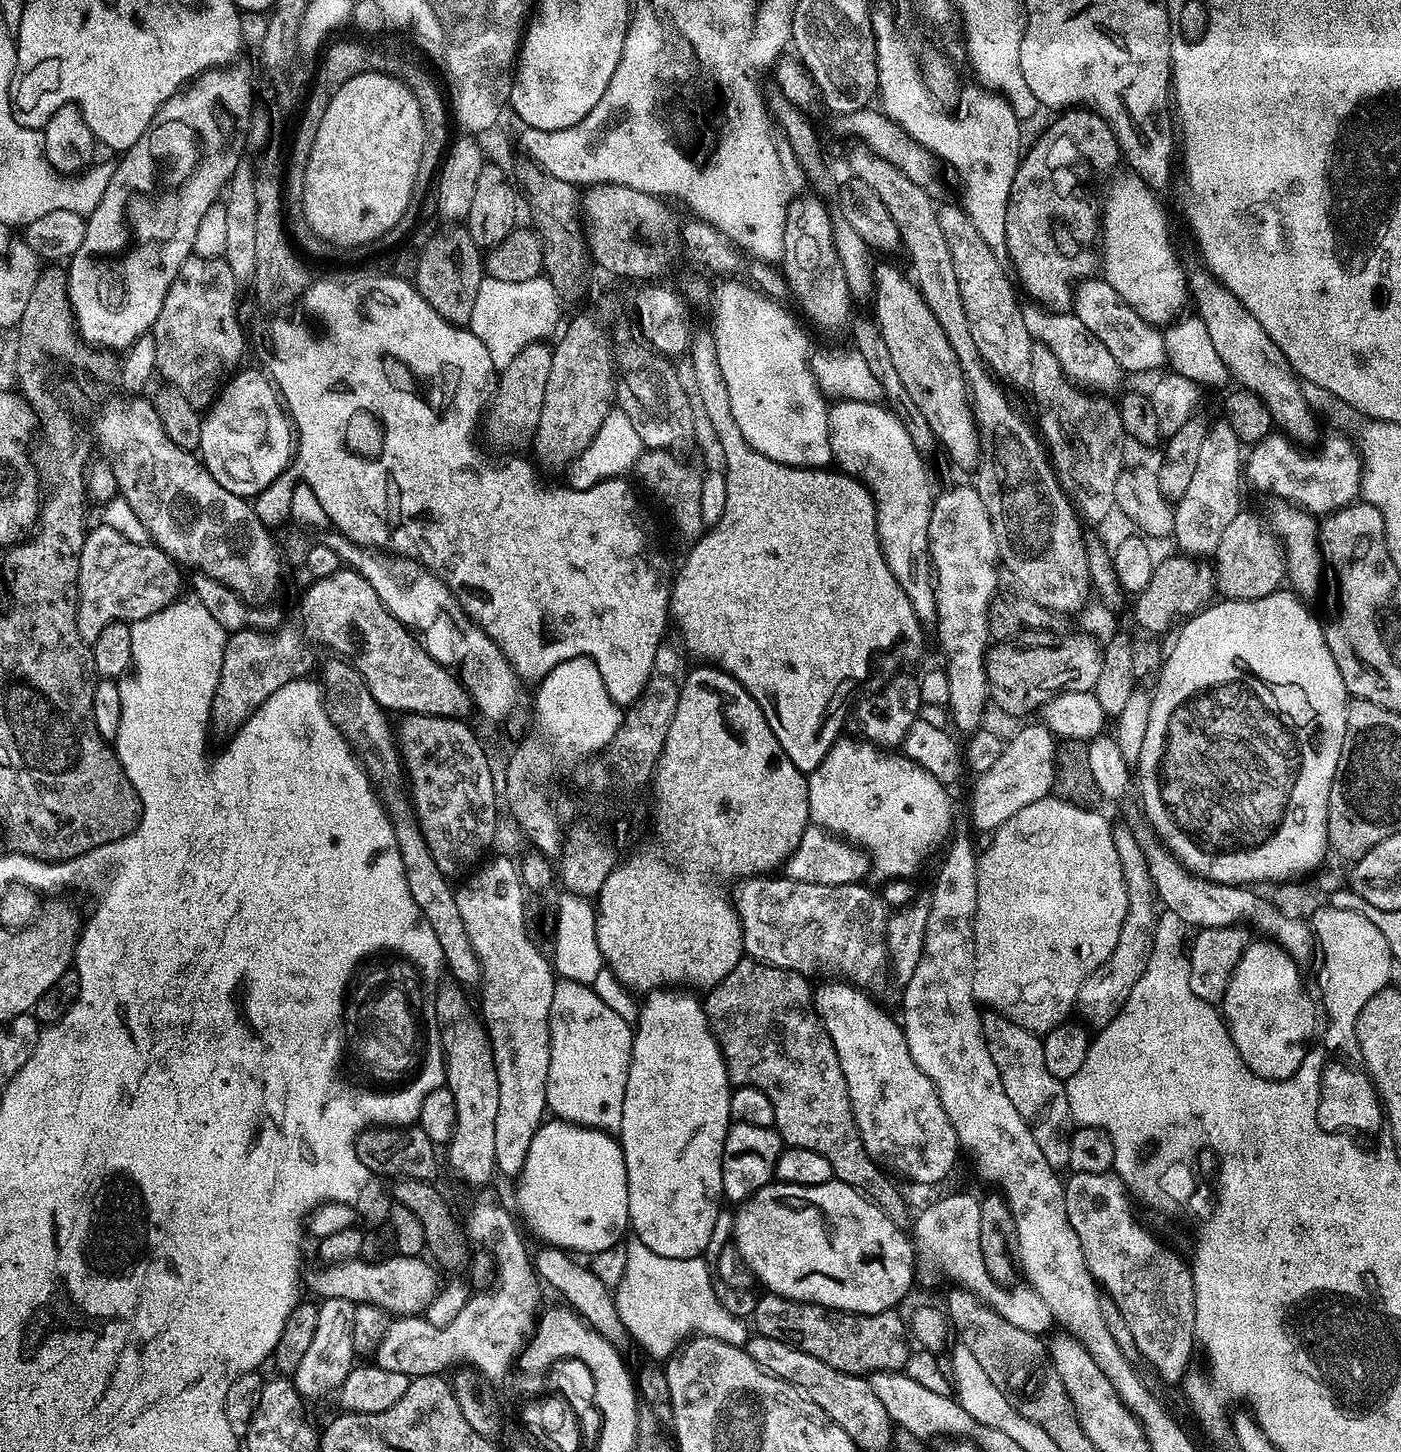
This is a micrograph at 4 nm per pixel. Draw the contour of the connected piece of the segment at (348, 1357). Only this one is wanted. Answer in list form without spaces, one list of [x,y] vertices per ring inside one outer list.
[[[346,1298],[321,1299],[319,1301],[316,1317],[318,1327],[314,1329],[314,1338],[306,1349],[302,1363],[298,1365],[294,1383],[301,1396],[328,1396],[332,1391],[343,1389],[347,1375],[354,1367],[357,1359],[354,1350],[354,1310],[356,1305]]]

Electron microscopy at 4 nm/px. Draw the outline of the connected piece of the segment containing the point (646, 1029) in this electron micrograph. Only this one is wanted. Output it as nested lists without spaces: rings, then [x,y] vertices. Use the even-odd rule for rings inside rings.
[[[653,990],[647,993],[644,1009],[640,1012],[640,1021],[634,1024],[632,1037],[632,1061],[628,1067],[626,1080],[626,1094],[622,1102],[622,1122],[618,1129],[618,1139],[624,1149],[624,1161],[628,1171],[628,1218],[631,1231],[635,1239],[646,1242],[654,1254],[662,1254],[662,1258],[694,1258],[703,1257],[708,1244],[713,1243],[714,1222],[718,1222],[718,1214],[722,1211],[722,1154],[724,1140],[728,1137],[728,1129],[732,1115],[730,1114],[730,1098],[732,1088],[728,1078],[728,1071],[720,1053],[720,1047],[712,1036],[712,1029],[708,1027],[708,1018],[699,999],[692,996],[675,996],[672,990]]]

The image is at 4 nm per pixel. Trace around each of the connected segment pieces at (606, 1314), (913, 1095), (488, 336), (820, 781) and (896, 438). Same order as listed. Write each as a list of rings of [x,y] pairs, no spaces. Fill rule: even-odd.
[[[548,1246],[542,1248],[542,1251],[535,1255],[534,1263],[537,1275],[547,1285],[549,1283],[556,1291],[560,1292],[566,1298],[565,1303],[589,1327],[595,1329],[600,1336],[606,1338],[612,1345],[619,1348],[625,1347],[624,1344],[629,1343],[630,1337],[621,1316],[618,1314],[613,1291],[592,1272],[591,1267],[582,1266],[573,1260],[575,1259],[563,1249]]]
[[[843,982],[825,985],[824,992],[815,993],[814,1003],[837,1048],[852,1113],[860,1127],[860,1137],[868,1157],[893,1173],[896,1171],[909,1176],[916,1184],[934,1184],[946,1179],[956,1164],[956,1131],[954,1126],[950,1126],[950,1118],[946,1118],[946,1110],[942,1110],[936,1085],[922,1074],[922,1070],[918,1070],[914,1058],[910,1058],[903,1027],[899,1023],[888,1022],[887,1014],[867,996],[867,991]]]
[[[485,278],[478,286],[478,298],[474,298],[474,314],[467,327],[490,350],[490,362],[498,370],[510,366],[510,362],[528,344],[543,341],[552,331],[557,331],[562,301],[554,286],[546,278],[526,282],[498,282]]]
[[[864,738],[837,739],[832,749],[825,754],[823,762],[808,776],[808,814],[813,825],[859,845],[870,857],[871,867],[875,871],[877,868],[884,878],[908,878],[931,854],[935,844],[943,845],[949,839],[952,800],[948,797],[949,789],[922,765],[904,754],[887,754],[887,751]]]
[[[845,398],[836,403],[838,404],[831,405],[828,414],[828,437],[835,467],[860,481],[872,493],[872,500],[876,503],[876,537],[880,540],[880,551],[884,553],[884,561],[887,562],[889,570],[892,571],[901,590],[906,594],[917,621],[921,625],[935,625],[937,614],[934,572],[931,567],[916,566],[915,562],[915,560],[927,557],[930,510],[938,495],[937,489],[932,489],[928,460],[914,448],[905,426],[888,406],[880,402],[871,404]]]

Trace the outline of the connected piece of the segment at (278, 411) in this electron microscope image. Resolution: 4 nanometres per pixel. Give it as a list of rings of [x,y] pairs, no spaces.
[[[246,368],[221,387],[220,395],[207,409],[198,456],[220,486],[232,494],[255,498],[289,467],[294,456],[294,428],[273,381],[265,373],[264,377]]]

